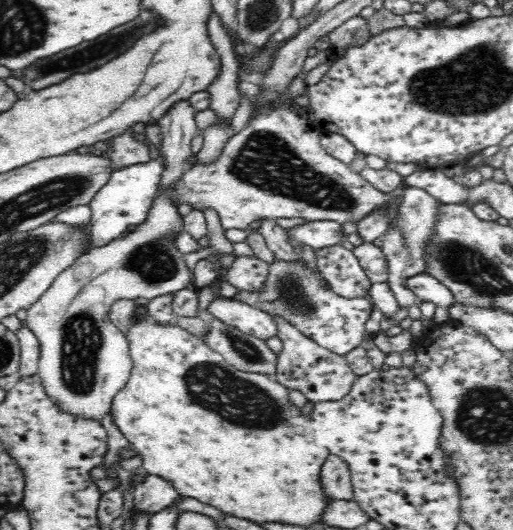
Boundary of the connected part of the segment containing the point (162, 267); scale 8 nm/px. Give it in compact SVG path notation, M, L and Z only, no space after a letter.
M181 99L173 103L167 113L159 121L156 121L161 129L162 143L160 152L167 158L167 167L162 174L162 192L159 192L153 201L147 221L137 227L128 235L122 236L117 241L111 241L105 247L91 247L87 252L81 254L69 267L59 272L59 275L51 282L51 285L30 305L27 309L25 323L37 336L41 346L40 358L38 361L38 374L47 388L47 392L61 404L65 410L83 414L91 418L100 419L110 412L112 401L118 391L123 389L129 381L133 369L133 358L130 354L130 345L125 336L116 329L115 325L108 320L110 309L119 299L132 302L137 297L153 298L172 294L187 287L191 281L189 269L183 255L172 246L172 237L181 233L182 221L177 205L174 205L164 193L167 187L175 185L181 173L186 170L184 159L191 153L190 141L192 137L201 130L196 124L195 107L188 99Z

